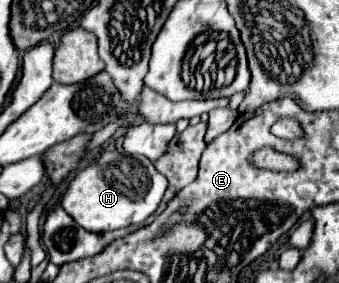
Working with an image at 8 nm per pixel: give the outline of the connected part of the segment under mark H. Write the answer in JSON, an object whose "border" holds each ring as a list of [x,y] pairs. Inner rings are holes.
{"border":[[[103,152],[101,160],[85,166],[67,186],[61,206],[65,212],[89,232],[107,232],[141,224],[159,206],[167,188],[167,178],[159,174],[153,162],[139,154]]]}

